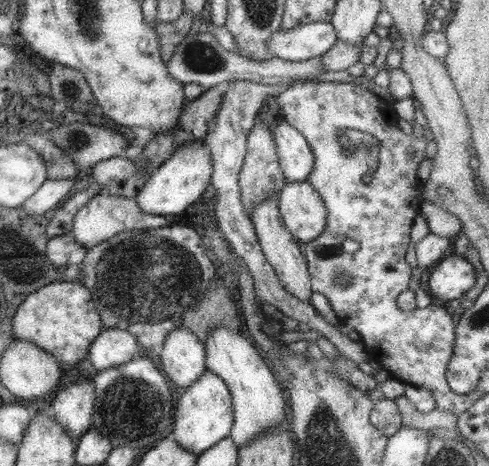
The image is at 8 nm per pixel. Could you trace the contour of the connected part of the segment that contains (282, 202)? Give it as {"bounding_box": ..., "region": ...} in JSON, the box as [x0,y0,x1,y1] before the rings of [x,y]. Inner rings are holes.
{"bounding_box":[277,180,326,243],"region":[[[308,180],[286,182],[278,193],[277,208],[284,227],[298,243],[308,243],[322,233],[326,208]]]}

